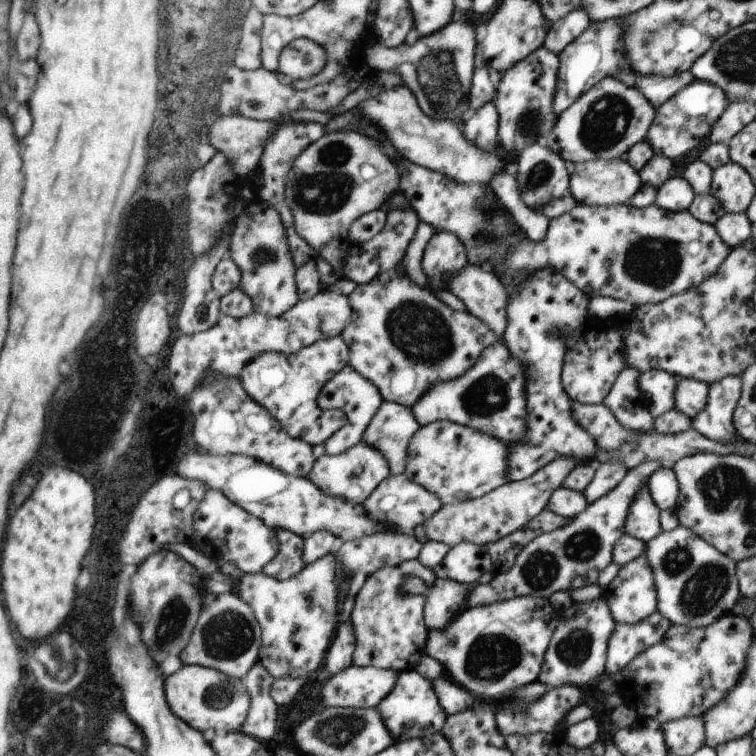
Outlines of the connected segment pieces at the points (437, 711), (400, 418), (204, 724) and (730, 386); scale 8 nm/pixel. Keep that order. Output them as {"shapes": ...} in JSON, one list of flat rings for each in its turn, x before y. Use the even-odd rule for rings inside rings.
{"shapes":[[[415,668,413,670,403,670,397,672,397,684,395,688,379,702,377,710,381,712,381,718,385,726,391,730,393,740,409,740,409,738,429,738,441,732,445,726,447,714,439,704,439,698,433,690,433,682,423,678]],[[383,402,375,412,375,418,367,424,363,442,383,454,391,476,403,476,407,446,419,428,421,424,411,408,397,402]],[[183,666,179,672,171,674,165,680,165,696,167,706,175,710,173,714,187,726,195,726,197,732,215,730,215,734,237,734,241,732,251,708,251,696,243,682,203,666]],[[741,376,723,378,721,382,711,384,707,408,693,418,693,430,713,442,733,444,739,438,733,426,733,412,743,392,741,386]]]}

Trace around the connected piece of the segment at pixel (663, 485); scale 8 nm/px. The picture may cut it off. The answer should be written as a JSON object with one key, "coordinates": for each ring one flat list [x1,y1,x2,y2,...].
{"coordinates":[[657,468,651,478,647,480,647,486,649,486,649,492,651,492,651,498,655,500,655,506,665,512,665,510,671,510,677,500,679,500,679,480,673,472,673,468]]}

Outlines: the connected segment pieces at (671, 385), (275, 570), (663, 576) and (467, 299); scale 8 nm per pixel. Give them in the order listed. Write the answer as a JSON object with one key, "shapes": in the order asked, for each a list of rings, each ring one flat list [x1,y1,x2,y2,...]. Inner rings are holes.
{"shapes":[[[647,370,639,376,639,388,655,420,675,408,673,392,677,384,679,384,679,376,673,376,663,370]],[[275,530,277,534,277,556,261,570,263,574,277,578,281,582,293,578,295,574,299,574,303,570,303,536,293,534,291,530]],[[673,528,671,532,661,532,645,548,649,566,653,568,653,580,657,588,657,610,669,618,675,626,689,626,689,628,707,628,719,618,725,618,735,612,735,604,739,602,739,582,737,582,737,564,707,544,703,538,693,534,687,528]],[[467,264,457,276,447,282,451,282,447,290,465,304,465,310,487,322,487,328,491,328,497,340,501,340,501,332,507,326,507,296,503,294,501,280,497,280,497,276,485,268]]]}

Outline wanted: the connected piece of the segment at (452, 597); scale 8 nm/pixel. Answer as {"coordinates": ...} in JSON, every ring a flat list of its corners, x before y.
{"coordinates":[[403,576,403,586,399,586,399,594,407,596,423,596,427,594,427,626,431,630,445,630,449,622,457,618,463,606,467,606,469,588,455,580,439,580,433,584,425,584,417,576]]}

